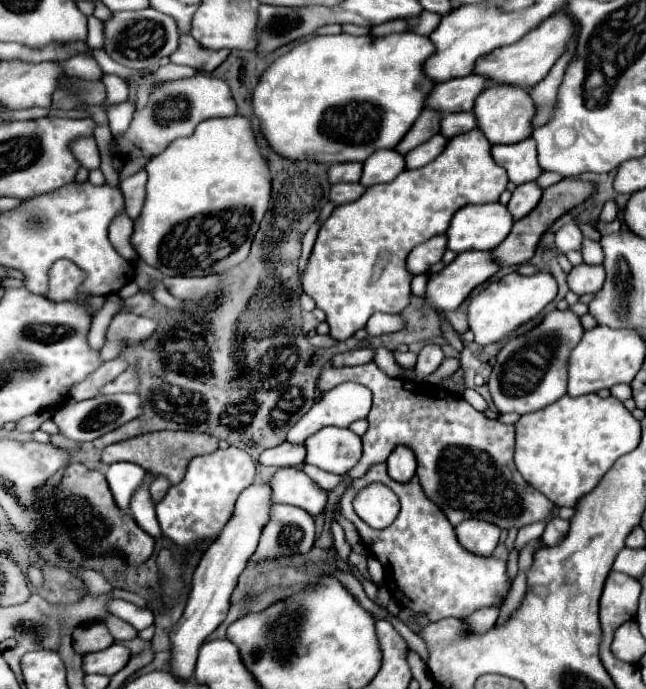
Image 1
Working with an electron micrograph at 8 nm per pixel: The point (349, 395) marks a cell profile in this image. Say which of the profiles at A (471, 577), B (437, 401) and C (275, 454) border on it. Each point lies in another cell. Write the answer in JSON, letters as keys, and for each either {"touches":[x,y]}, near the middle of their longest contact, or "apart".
{"A":"apart","B":{"touches":[359,384]},"C":{"touches":[294,443]}}

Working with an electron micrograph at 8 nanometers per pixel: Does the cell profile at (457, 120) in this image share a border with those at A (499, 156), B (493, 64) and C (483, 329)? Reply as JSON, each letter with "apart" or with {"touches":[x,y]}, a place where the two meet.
{"A":"apart","B":"apart","C":"apart"}

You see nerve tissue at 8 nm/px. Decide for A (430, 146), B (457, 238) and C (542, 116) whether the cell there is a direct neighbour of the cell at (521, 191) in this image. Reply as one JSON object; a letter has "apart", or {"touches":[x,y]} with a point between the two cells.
{"A":"apart","B":{"touches":[510,212]},"C":"apart"}

